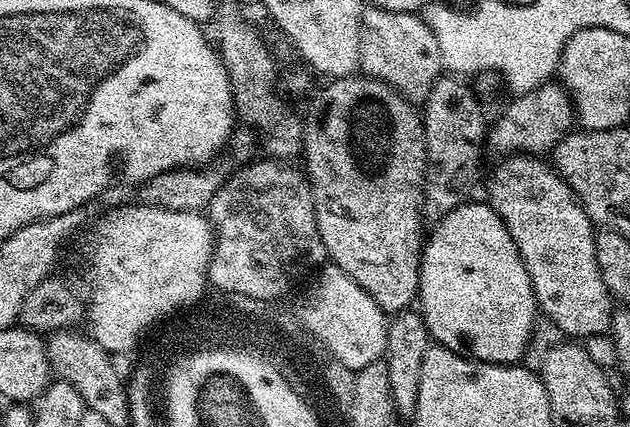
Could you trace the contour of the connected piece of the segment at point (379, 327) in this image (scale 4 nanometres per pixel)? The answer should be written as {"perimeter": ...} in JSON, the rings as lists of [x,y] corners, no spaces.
{"perimeter":[[[333,263],[320,267],[309,284],[301,304],[302,327],[326,347],[341,366],[351,371],[362,370],[367,364],[378,361],[386,344],[384,311]]]}

